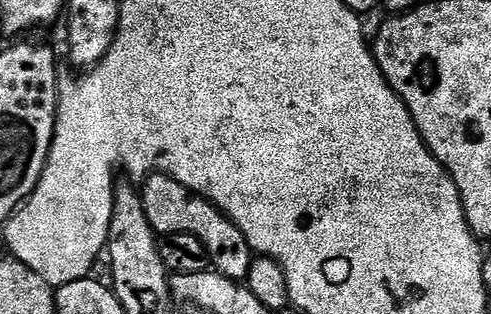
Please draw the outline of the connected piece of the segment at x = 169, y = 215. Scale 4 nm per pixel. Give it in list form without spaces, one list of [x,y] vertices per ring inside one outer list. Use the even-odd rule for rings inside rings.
[[[150,174],[143,179],[142,197],[144,211],[157,235],[186,232],[190,236],[198,236],[198,240],[202,240],[202,244],[208,250],[215,273],[233,280],[247,279],[248,269],[254,257],[250,244],[246,244],[246,236],[238,232],[238,228],[213,202],[178,184],[178,180],[174,180],[168,174]]]

